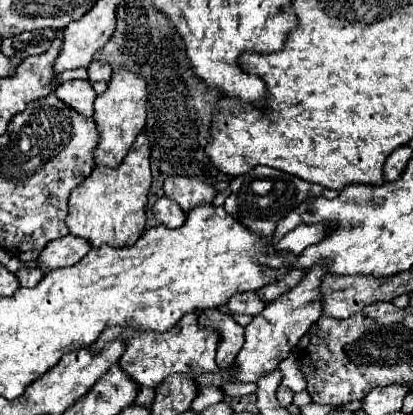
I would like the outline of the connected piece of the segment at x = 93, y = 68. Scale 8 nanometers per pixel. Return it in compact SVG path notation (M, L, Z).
M92 61L90 67L88 67L88 81L94 83L94 81L108 81L110 75L112 75L112 67L106 63L106 61Z

